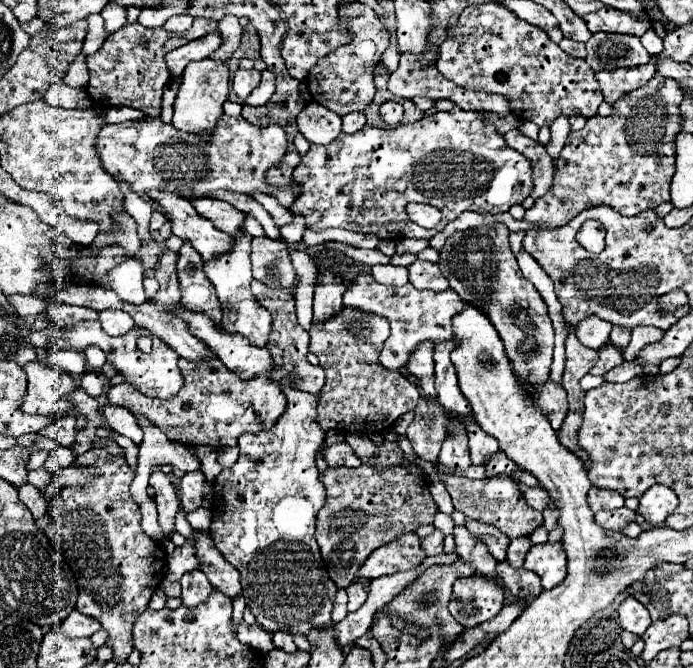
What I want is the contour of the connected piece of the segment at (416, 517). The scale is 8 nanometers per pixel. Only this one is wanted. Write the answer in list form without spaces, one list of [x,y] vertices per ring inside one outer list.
[[[366,464],[358,468],[328,468],[320,480],[326,488],[326,504],[318,512],[316,540],[326,570],[338,588],[346,588],[356,580],[358,568],[376,548],[406,532],[416,532],[422,524],[432,524],[438,512],[428,482],[400,466],[384,472],[376,472]]]

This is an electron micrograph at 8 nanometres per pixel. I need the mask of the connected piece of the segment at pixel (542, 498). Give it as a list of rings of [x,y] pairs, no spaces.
[[[520,484],[520,490],[522,490],[526,502],[528,502],[534,510],[540,510],[540,512],[542,512],[544,508],[548,508],[548,504],[550,504],[550,496],[548,496],[548,492],[546,492],[544,488],[540,488],[540,486],[536,486],[536,488],[528,488],[528,486]]]

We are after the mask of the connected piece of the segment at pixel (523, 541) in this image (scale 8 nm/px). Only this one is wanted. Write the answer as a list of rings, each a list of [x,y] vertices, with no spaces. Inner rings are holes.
[[[526,536],[512,540],[510,546],[508,546],[506,562],[508,562],[512,568],[522,568],[524,556],[526,556],[526,552],[530,550],[530,546],[532,546],[532,542],[530,542],[530,538],[526,538]]]

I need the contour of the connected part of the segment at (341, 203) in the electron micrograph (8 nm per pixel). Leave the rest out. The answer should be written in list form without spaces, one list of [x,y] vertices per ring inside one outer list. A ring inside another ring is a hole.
[[[454,106],[450,112],[434,112],[432,116],[424,116],[414,124],[404,124],[398,128],[372,128],[366,124],[354,134],[340,132],[330,144],[312,144],[292,174],[294,184],[302,186],[302,194],[290,206],[290,212],[306,216],[306,226],[314,232],[322,232],[326,228],[344,228],[352,232],[374,234],[380,240],[392,242],[398,242],[400,238],[430,240],[438,230],[466,210],[480,214],[502,214],[508,212],[510,206],[522,204],[534,186],[530,168],[530,160],[510,148],[492,124],[482,122],[482,112],[466,112]],[[408,202],[436,206],[442,212],[442,222],[438,228],[426,230],[414,224],[406,214]]]

